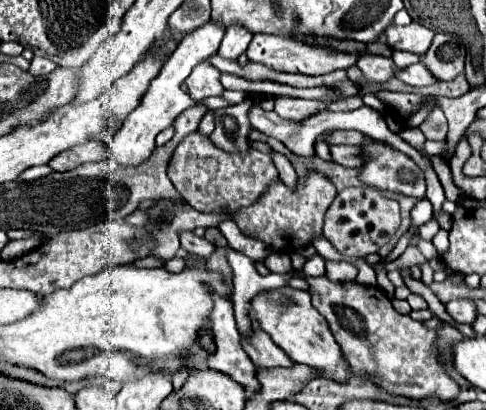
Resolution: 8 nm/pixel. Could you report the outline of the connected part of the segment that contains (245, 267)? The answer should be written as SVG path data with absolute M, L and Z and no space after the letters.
M228 248L226 260L234 272L232 302L234 302L234 312L236 312L236 324L238 324L238 330L248 334L250 332L250 312L248 312L250 296L270 288L270 280L260 276L254 262L240 250Z

